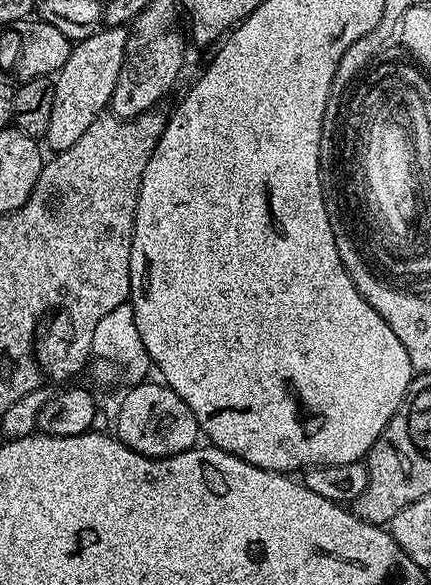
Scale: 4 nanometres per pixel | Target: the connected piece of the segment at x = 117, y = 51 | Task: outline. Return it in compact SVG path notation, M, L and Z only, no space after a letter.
M106 26L82 42L73 43L68 60L53 79L52 116L48 119L48 132L44 139L45 145L51 146L51 151L72 148L72 144L84 136L88 124L109 107L116 80L120 80L129 35L126 26Z

